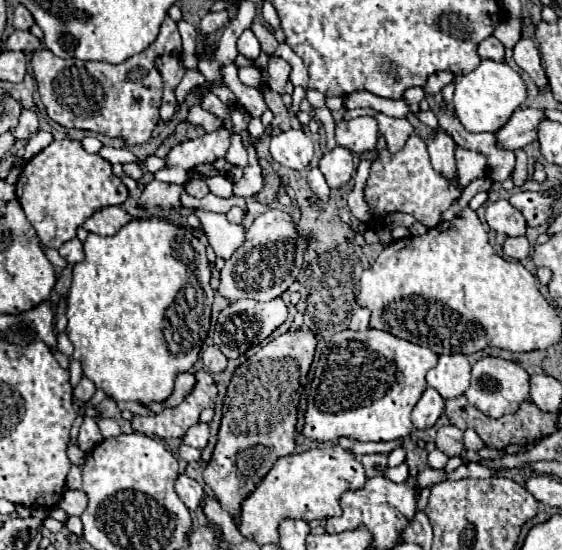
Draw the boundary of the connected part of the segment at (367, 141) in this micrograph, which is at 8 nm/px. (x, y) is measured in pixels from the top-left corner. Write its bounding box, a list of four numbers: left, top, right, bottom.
[336,117,378,153]

